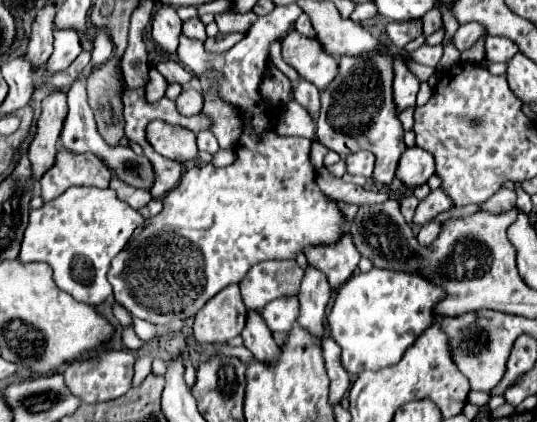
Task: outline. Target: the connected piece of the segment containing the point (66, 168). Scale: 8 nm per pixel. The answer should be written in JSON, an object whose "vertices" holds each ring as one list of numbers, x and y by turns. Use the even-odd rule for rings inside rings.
{"vertices":[[60,148,56,154,54,166,40,178,42,184,42,198,50,202,66,192,70,186,96,186,108,188,110,172,94,160,90,154,74,154,66,148]]}

